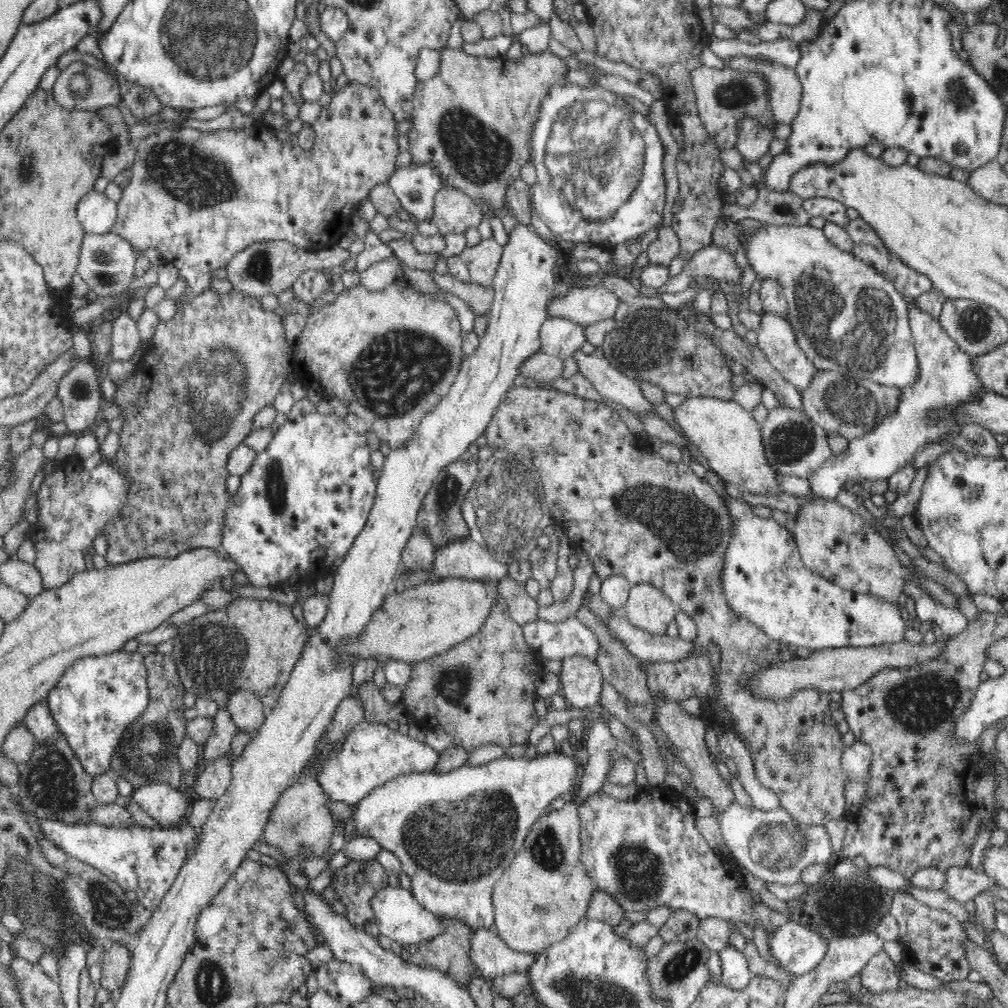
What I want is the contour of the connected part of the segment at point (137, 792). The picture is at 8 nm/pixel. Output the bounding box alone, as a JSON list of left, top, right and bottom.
[132,782,192,826]

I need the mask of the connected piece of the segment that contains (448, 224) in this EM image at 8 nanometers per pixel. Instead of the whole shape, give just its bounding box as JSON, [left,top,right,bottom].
[432,188,484,237]

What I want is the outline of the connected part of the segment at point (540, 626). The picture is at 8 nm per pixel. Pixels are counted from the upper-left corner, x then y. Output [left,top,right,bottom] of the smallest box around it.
[522,617,599,661]

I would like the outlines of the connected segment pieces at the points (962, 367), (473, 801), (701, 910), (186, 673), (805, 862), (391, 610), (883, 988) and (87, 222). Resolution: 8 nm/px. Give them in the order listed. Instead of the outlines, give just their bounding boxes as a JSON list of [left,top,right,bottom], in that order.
[[807,299,983,501],[348,749,560,930],[577,784,791,933],[170,598,312,774],[718,801,842,884],[332,577,501,668],[860,950,901,993],[77,189,117,233]]

